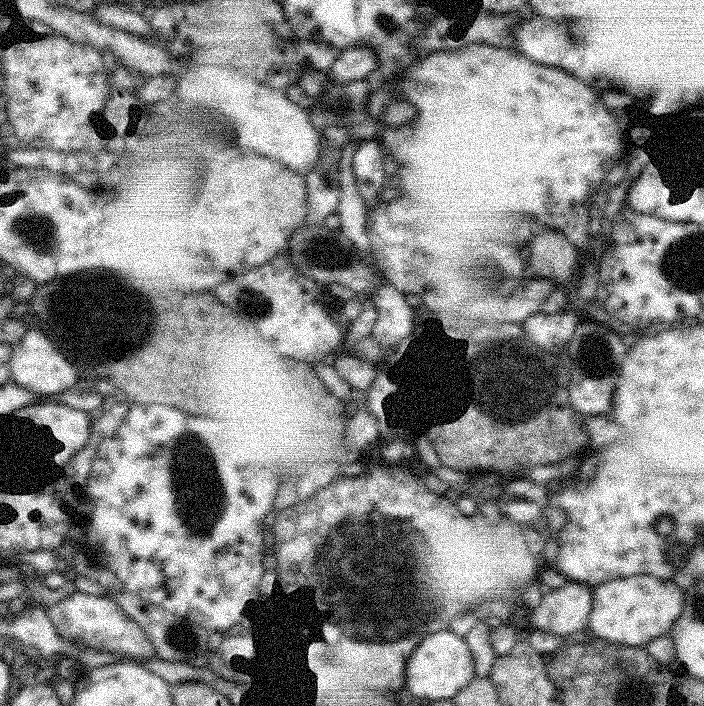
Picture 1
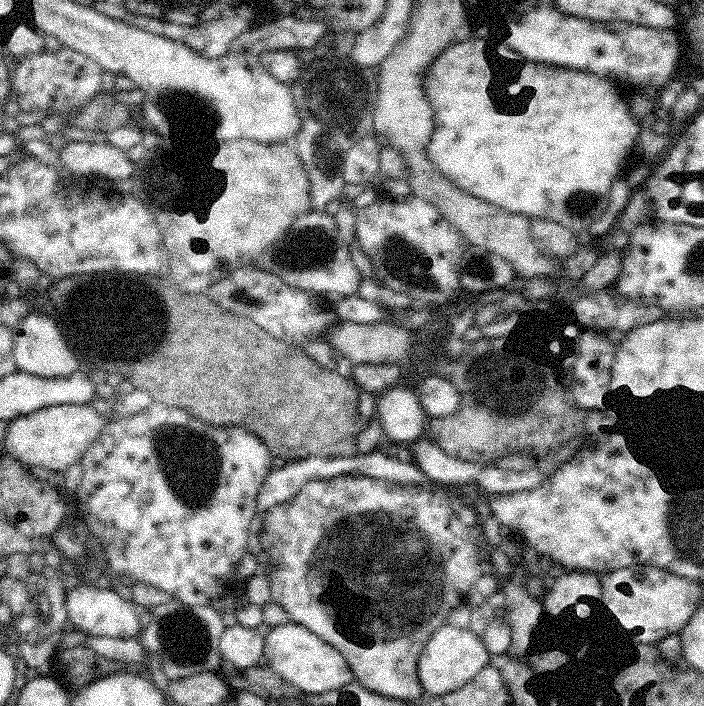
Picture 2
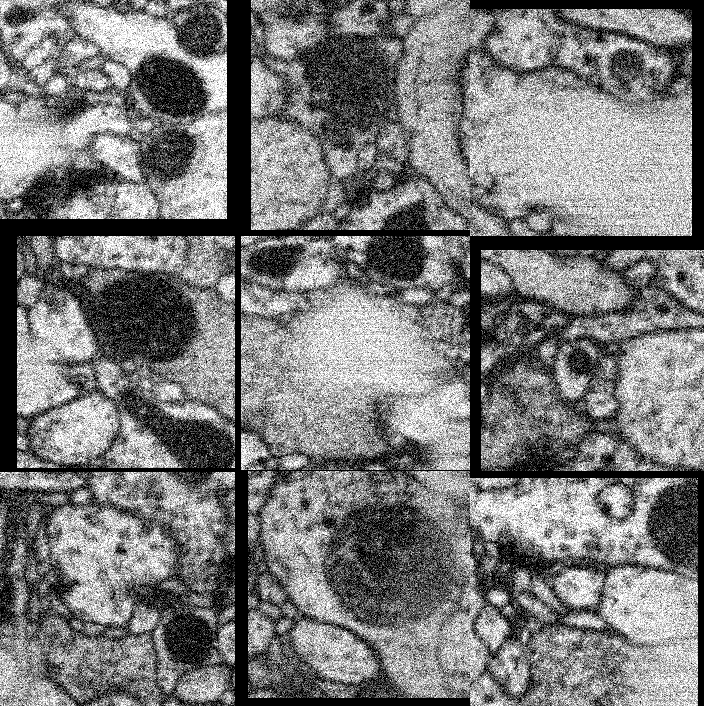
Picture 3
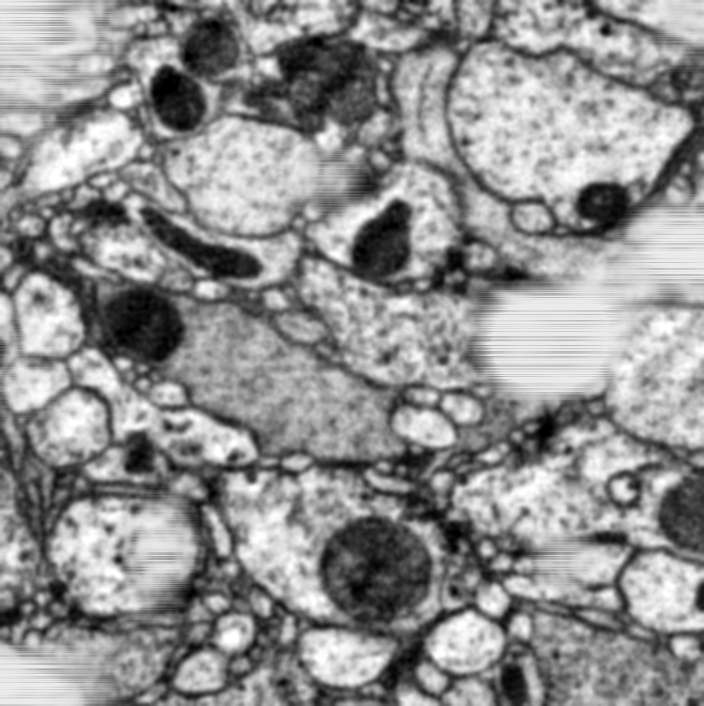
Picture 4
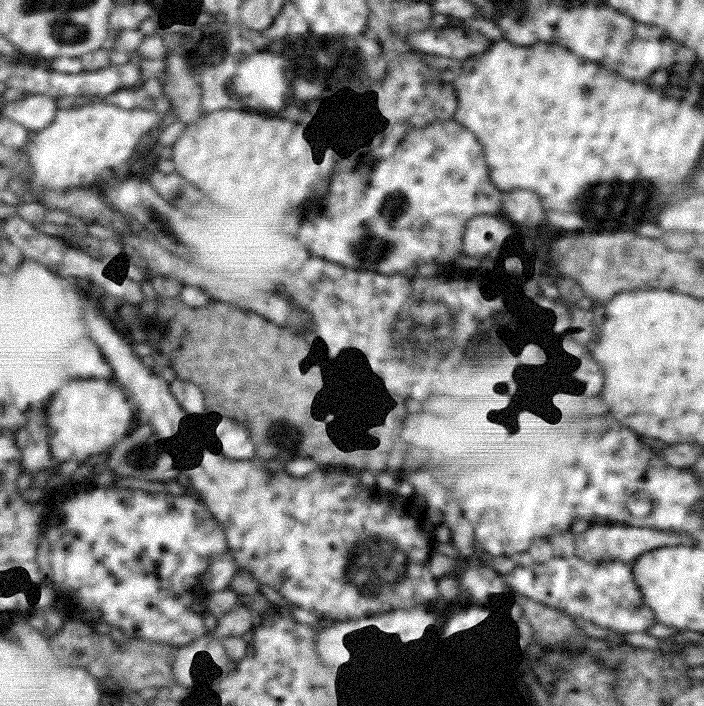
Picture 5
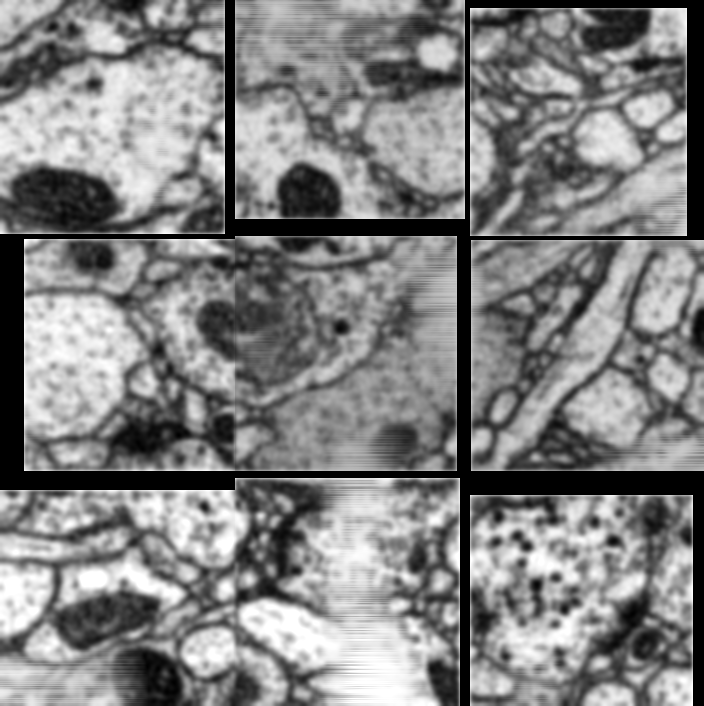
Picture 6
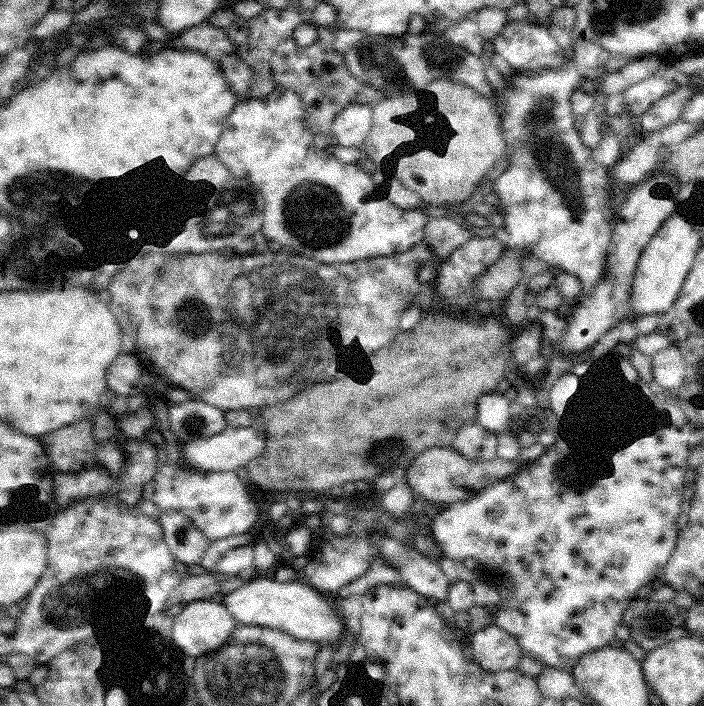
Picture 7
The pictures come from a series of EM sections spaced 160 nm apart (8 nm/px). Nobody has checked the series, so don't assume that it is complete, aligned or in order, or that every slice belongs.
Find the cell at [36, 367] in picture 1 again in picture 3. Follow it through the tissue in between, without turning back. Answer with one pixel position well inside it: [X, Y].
[59, 333]

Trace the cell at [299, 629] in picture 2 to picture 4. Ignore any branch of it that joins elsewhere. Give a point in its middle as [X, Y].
[341, 659]

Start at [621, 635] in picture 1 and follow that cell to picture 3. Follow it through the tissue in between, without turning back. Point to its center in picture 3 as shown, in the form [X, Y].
[647, 606]

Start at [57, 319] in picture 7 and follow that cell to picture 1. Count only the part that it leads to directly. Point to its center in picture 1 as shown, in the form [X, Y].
[701, 400]

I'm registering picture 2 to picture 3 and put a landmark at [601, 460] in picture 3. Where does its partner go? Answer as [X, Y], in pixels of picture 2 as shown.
[589, 445]

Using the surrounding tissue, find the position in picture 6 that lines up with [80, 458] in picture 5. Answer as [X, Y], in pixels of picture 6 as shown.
[624, 462]

